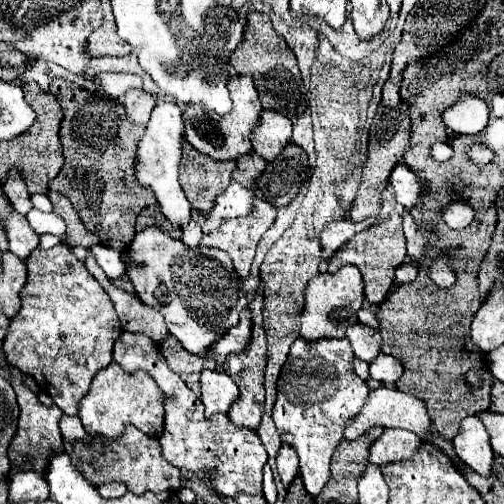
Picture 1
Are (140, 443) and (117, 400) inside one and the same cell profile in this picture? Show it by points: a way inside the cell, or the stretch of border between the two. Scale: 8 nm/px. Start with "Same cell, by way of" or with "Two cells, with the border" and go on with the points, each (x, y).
Two cells, with the border (93, 436), (102, 435), (107, 439), (120, 439), (125, 434), (125, 427), (133, 426), (144, 431), (150, 438), (159, 440)

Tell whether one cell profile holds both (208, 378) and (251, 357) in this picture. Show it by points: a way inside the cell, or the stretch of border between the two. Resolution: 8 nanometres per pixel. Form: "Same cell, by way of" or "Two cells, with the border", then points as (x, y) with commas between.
Two cells, with the border (224, 371), (227, 375), (230, 375), (230, 378), (233, 378), (233, 381), (235, 383), (237, 383), (237, 387), (239, 387), (239, 394)

